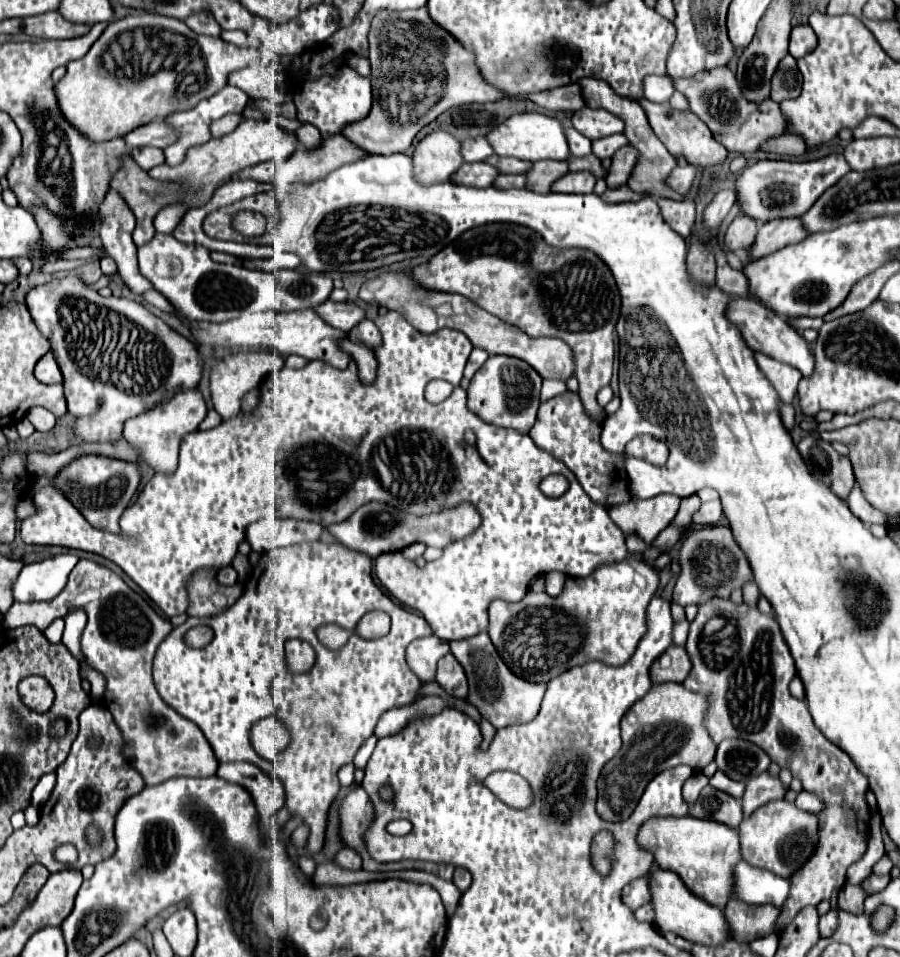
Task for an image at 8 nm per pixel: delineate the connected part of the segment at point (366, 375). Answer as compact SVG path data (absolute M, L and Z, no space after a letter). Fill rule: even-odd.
M347 337L339 341L339 347L349 353L351 357L357 359L359 363L359 377L363 383L371 383L375 379L375 369L377 369L377 361L375 361L375 355L371 349L367 349L365 345L357 345L353 341L349 341Z

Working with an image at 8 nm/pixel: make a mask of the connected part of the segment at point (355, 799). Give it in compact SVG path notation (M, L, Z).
M361 785L351 789L339 805L339 835L345 847L357 851L363 859L365 871L387 871L387 863L377 863L369 857L363 833L371 821L371 801Z

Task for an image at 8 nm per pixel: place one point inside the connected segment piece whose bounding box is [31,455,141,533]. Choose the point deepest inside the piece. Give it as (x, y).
(100, 487)

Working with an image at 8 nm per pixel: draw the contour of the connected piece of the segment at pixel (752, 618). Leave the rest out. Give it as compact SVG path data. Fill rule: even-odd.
M713 597L699 605L685 649L693 669L683 685L709 697L711 705L705 725L709 725L713 741L721 743L729 737L755 741L769 753L771 761L789 767L793 777L801 779L803 789L817 793L827 805L819 815L821 845L817 853L797 877L791 877L793 889L789 901L781 907L781 921L777 923L777 929L783 929L805 905L815 907L823 899L831 899L833 889L845 883L847 867L865 853L869 835L865 791L869 789L869 781L851 757L815 727L807 703L789 693L795 663L775 615L763 615L745 601L735 603L733 599Z

